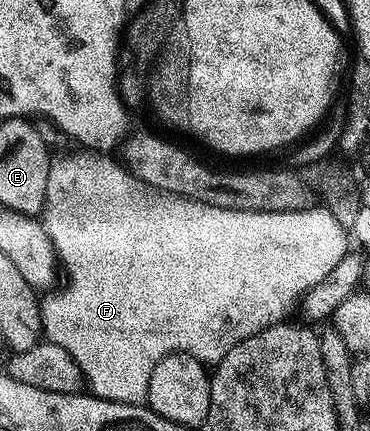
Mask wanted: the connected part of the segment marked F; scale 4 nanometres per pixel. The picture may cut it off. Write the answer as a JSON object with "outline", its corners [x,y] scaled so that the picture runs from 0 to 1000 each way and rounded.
{"outline":[[[216,353],[216,355],[227,355],[227,357],[184,357],[184,360],[178,360],[178,362],[176,362],[176,367],[157,367],[157,362],[151,362],[151,364],[143,364],[143,367],[141,367],[141,387],[138,387],[138,390],[135,390],[135,408],[124,408],[124,464],[122,464],[122,466],[119,466],[119,485],[116,485],[116,490],[114,490],[114,513],[116,513],[116,520],[119,520],[119,534],[122,534],[122,538],[127,538],[127,541],[130,541],[130,545],[132,545],[132,548],[135,548],[135,557],[138,557],[138,559],[141,559],[141,564],[143,564],[143,566],[146,566],[146,575],[149,575],[149,578],[151,578],[151,594],[154,594],[154,601],[159,601],[159,606],[162,606],[162,608],[165,608],[165,610],[168,610],[168,626],[170,626],[170,633],[173,633],[173,626],[176,626],[176,631],[178,631],[178,633],[184,633],[184,677],[181,677],[181,680],[178,680],[178,682],[173,682],[173,684],[162,684],[162,682],[151,682],[151,680],[143,680],[143,682],[141,682],[141,684],[132,684],[132,687],[130,687],[130,689],[135,689],[135,691],[130,691],[130,689],[122,689],[122,691],[119,691],[119,694],[116,694],[116,698],[111,698],[111,705],[108,705],[108,731],[111,731],[111,733],[114,733],[114,761],[116,761],[116,763],[119,763],[119,784],[122,784],[122,787],[127,787],[127,791],[135,791],[135,794],[143,794],[143,796],[146,796],[146,798],[157,798],[157,807],[178,807],[178,817],[189,817],[189,826],[200,826],[200,835],[203,835],[203,838],[205,838],[205,842],[208,842],[208,845],[211,845],[211,854],[214,854],[214,856],[216,856],[216,863],[219,863],[219,870],[222,870],[222,877],[224,877],[224,884],[227,884],[227,886],[230,886],[230,889],[232,889],[232,896],[235,896],[235,903],[238,903],[238,905],[241,905],[241,907],[246,907],[246,912],[249,912],[249,914],[251,914],[251,916],[257,916],[257,921],[265,921],[265,923],[284,923],[284,926],[286,926],[286,928],[297,928],[297,930],[300,930],[300,933],[327,933],[327,935],[330,935],[330,937],[351,937],[351,940],[354,940],[354,942],[373,942],[373,940],[381,940],[381,937],[389,937],[389,935],[397,935],[397,928],[400,928],[400,914],[397,914],[397,900],[400,900],[400,898],[403,898],[403,893],[405,893],[405,872],[411,872],[411,870],[414,870],[414,861],[416,861],[416,849],[419,849],[419,847],[422,847],[422,845],[427,845],[427,840],[430,840],[430,838],[432,838],[432,835],[438,835],[438,831],[441,831],[441,828],[449,828],[449,824],[454,824],[454,821],[465,821],[465,819],[508,819],[508,821],[511,821],[511,824],[514,824],[514,826],[524,826],[524,828],[530,828],[530,831],[532,831],[532,833],[535,833],[535,835],[538,835],[538,838],[541,838],[541,840],[546,840],[546,842],[554,842],[554,845],[581,845],[581,842],[586,842],[586,840],[597,840],[597,838],[600,838],[600,835],[603,835],[603,833],[605,833],[605,828],[608,828],[608,826],[611,826],[611,817],[622,817],[622,807],[632,807],[632,805],[635,805],[635,803],[641,803],[641,798],[646,798],[646,794],[651,794],[651,791],[654,791],[654,789],[665,789],[665,787],[668,787],[668,784],[673,784],[673,782],[676,782],[676,780],[686,780],[686,777],[689,777],[689,775],[695,775],[695,773],[697,773],[697,770],[708,770],[708,768],[711,768],[711,766],[714,766],[714,763],[719,763],[719,761],[722,761],[722,759],[724,759],[724,756],[730,756],[730,754],[738,754],[738,752],[743,752],[743,749],[749,749],[749,747],[754,747],[754,745],[759,745],[759,740],[765,740],[765,738],[768,738],[768,735],[770,735],[770,731],[768,731],[768,726],[773,726],[773,724],[776,724],[776,719],[778,719],[778,717],[784,717],[784,715],[786,715],[786,710],[789,710],[789,708],[795,708],[795,705],[797,705],[797,701],[800,701],[800,708],[803,708],[803,701],[805,701],[805,696],[811,696],[811,694],[819,694],[819,689],[822,689],[822,682],[824,682],[824,677],[827,677],[827,675],[832,675],[832,673],[835,673],[835,671],[838,671],[838,668],[849,668],[849,659],[859,659],[859,657],[862,657],[862,654],[868,654],[868,652],[870,652],[870,650],[881,650],[881,640],[892,640],[892,631],[903,631],[903,622],[905,622],[905,619],[908,619],[908,615],[911,615],[911,613],[914,613],[914,603],[924,603],[924,601],[927,601],[927,599],[930,599],[930,592],[932,592],[932,589],[938,589],[938,587],[943,587],[943,580],[946,580],[946,571],[941,571],[941,566],[943,566],[943,568],[946,568],[946,543],[943,543],[943,536],[941,536],[941,534],[938,534],[938,531],[930,531],[930,527],[927,527],[927,524],[924,524],[924,520],[914,520],[914,513],[908,513],[908,510],[905,510],[905,506],[903,506],[903,501],[900,501],[900,499],[897,499],[897,497],[895,497],[895,492],[889,492],[889,490],[886,490],[886,487],[884,487],[884,485],[878,485],[878,483],[862,483],[862,487],[851,487],[851,483],[835,483],[835,485],[830,485],[830,487],[797,487],[797,490],[795,490],[795,492],[654,492],[654,490],[651,490],[651,487],[614,487],[614,485],[611,485],[611,483],[589,483],[589,480],[586,480],[586,478],[573,478],[573,476],[568,476],[568,473],[546,473],[546,471],[543,471],[543,469],[538,469],[538,466],[535,466],[535,464],[524,464],[524,462],[522,462],[522,459],[495,459],[495,457],[492,457],[492,455],[481,455],[481,452],[478,452],[478,450],[454,450],[454,448],[451,448],[451,445],[449,445],[449,443],[443,443],[443,441],[419,441],[419,439],[416,439],[416,436],[414,436],[414,432],[400,432],[400,429],[395,429],[395,425],[389,425],[389,422],[386,422],[386,420],[384,420],[384,418],[373,418],[373,415],[370,415],[370,413],[365,413],[365,408],[362,408],[362,406],[357,406],[357,404],[354,404],[354,401],[351,401],[351,399],[349,399],[349,397],[346,397],[346,394],[343,394],[343,392],[341,392],[341,390],[338,390],[338,387],[335,387],[335,385],[332,385],[332,383],[327,383],[327,378],[324,378],[324,376],[322,376],[322,374],[316,374],[316,369],[314,369],[314,376],[316,376],[316,378],[314,378],[314,376],[311,376],[311,371],[308,371],[308,369],[303,369],[303,367],[292,367],[292,364],[303,364],[303,362],[284,362],[284,360],[281,360],[281,357],[278,357],[278,355],[270,355],[270,353]]]}

